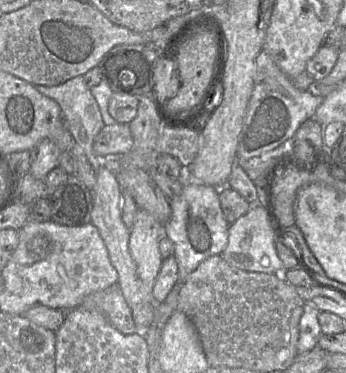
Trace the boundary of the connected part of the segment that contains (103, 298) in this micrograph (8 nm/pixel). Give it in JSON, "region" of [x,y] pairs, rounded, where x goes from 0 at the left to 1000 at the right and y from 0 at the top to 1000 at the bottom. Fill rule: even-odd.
{"region":[[[338,761],[249,794],[223,823],[292,839],[355,898],[390,890],[382,831]]]}

